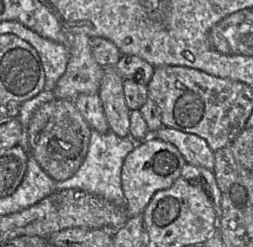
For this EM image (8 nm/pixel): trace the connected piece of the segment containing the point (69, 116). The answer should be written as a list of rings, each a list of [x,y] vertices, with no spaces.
[[[54,99],[37,108],[30,119],[29,151],[52,179],[69,179],[77,172],[87,155],[91,130],[73,100]]]

